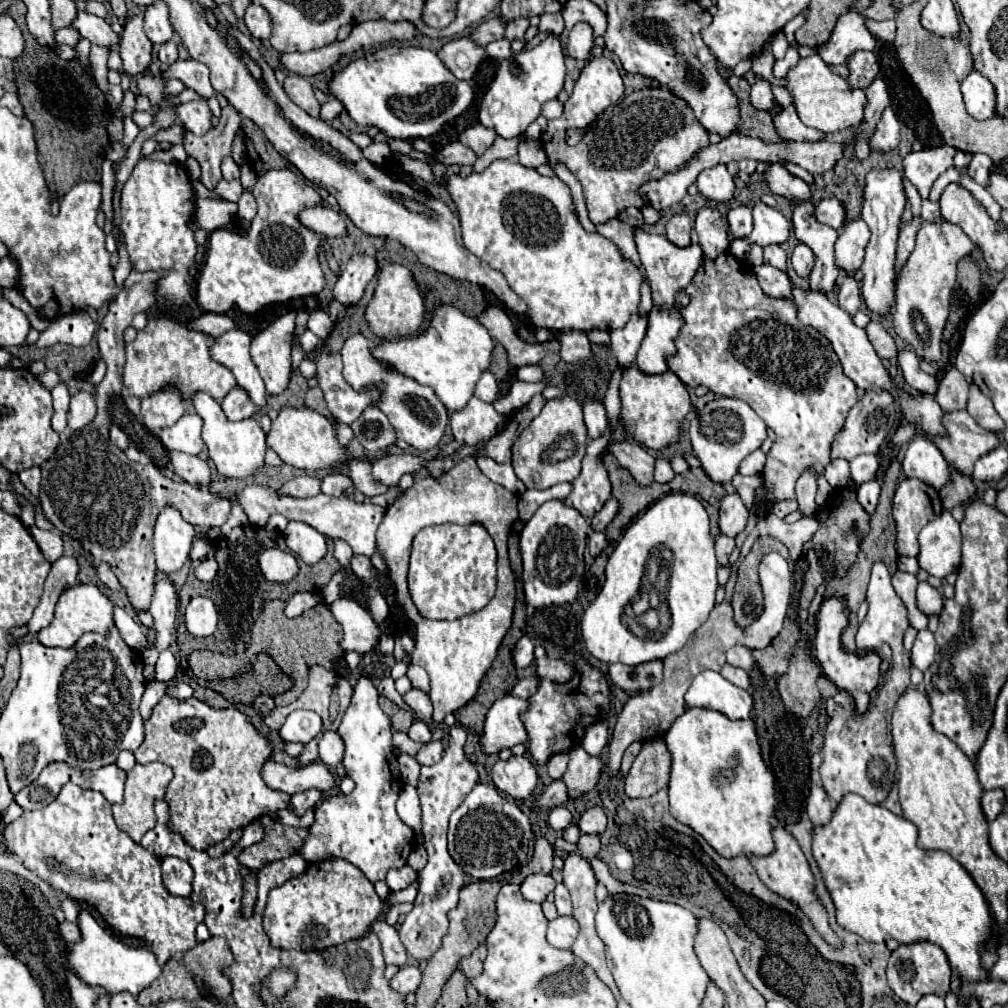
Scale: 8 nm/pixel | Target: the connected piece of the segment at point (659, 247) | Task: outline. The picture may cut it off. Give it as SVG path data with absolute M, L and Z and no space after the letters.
M634 227L634 241L640 253L640 263L646 269L646 277L650 279L652 287L652 311L648 313L648 329L644 335L644 341L638 351L638 367L644 373L666 373L668 365L666 359L676 353L676 337L684 325L684 317L680 317L682 307L676 303L676 293L686 289L696 275L700 263L702 263L702 249L700 245L690 245L686 249L680 249L672 245L664 235L652 235L652 233L642 233L642 227Z

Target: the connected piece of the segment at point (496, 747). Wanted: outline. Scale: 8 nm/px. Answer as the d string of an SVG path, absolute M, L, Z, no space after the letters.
M506 695L490 707L484 723L484 735L480 737L486 753L500 753L502 749L514 747L518 743L528 743L528 733L520 719L526 709L528 699L514 695Z

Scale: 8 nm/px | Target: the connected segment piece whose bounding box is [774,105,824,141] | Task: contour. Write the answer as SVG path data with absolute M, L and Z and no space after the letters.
M794 105L782 107L782 111L778 111L774 115L774 127L776 127L776 133L786 141L820 141L820 139L824 139L822 131L806 127L800 121Z

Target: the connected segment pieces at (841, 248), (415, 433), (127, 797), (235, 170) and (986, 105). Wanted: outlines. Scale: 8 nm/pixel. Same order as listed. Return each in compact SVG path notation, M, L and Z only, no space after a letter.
M862 219L850 221L842 231L836 241L836 265L844 275L856 277L864 259L864 249L868 243L870 231Z
M352 335L346 339L340 355L344 363L344 379L352 385L352 389L360 391L362 387L378 387L382 391L380 401L376 407L390 419L392 427L396 429L398 439L406 441L418 451L432 449L440 443L440 437L444 435L444 429L448 425L448 411L436 397L436 393L430 387L424 387L402 373L394 371L388 365L382 365L374 355L372 355L374 345L364 337L364 335Z
M146 763L146 765L136 765L132 771L128 771L126 779L126 791L124 791L124 803L122 805L112 805L112 813L116 819L116 825L126 831L136 843L144 837L146 831L150 831L156 825L156 813L154 813L154 803L158 799L164 799L166 787L172 781L172 769L164 763Z
M228 155L224 157L222 161L222 177L226 181L232 181L232 179L240 179L240 167L234 163L234 159Z
M976 69L962 81L962 95L966 111L974 119L990 119L996 115L996 89Z

